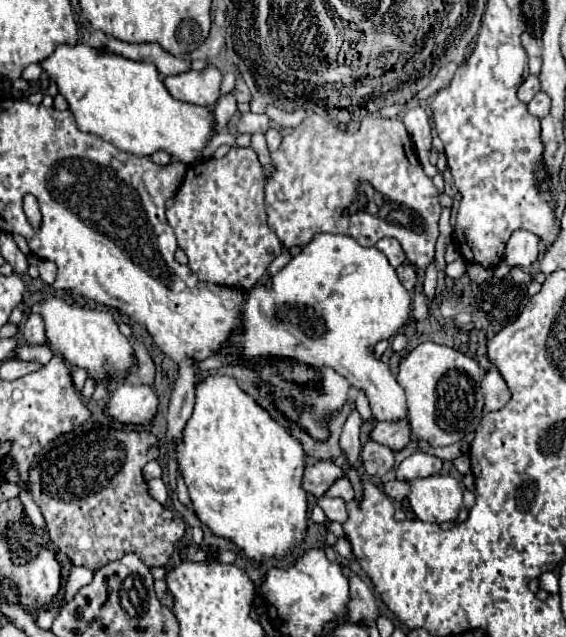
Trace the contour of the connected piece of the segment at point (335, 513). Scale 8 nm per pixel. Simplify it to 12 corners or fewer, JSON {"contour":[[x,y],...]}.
{"contour":[[319,497],[317,505],[329,521],[345,523],[343,499]]}

